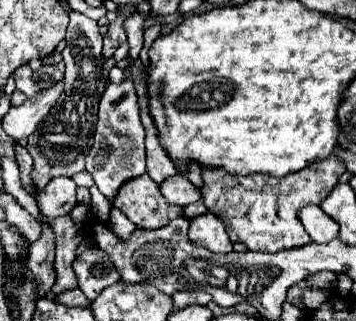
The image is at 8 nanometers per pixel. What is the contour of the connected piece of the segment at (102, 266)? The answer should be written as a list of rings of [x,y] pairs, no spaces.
[[[98,248],[82,252],[74,262],[74,272],[78,276],[78,288],[86,294],[88,300],[94,300],[104,288],[120,280],[120,274],[116,274],[108,254]]]

